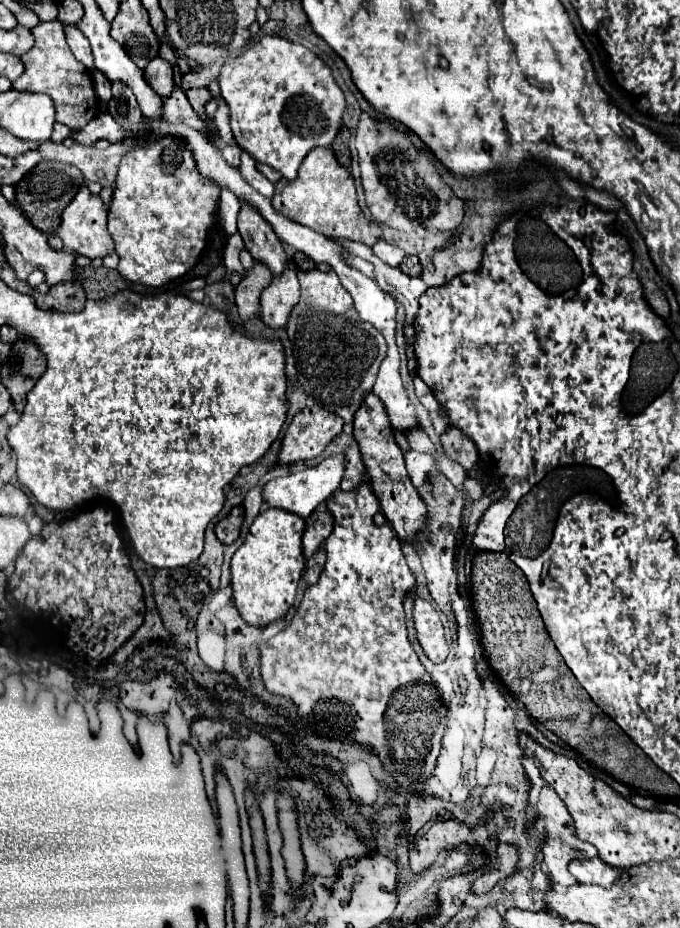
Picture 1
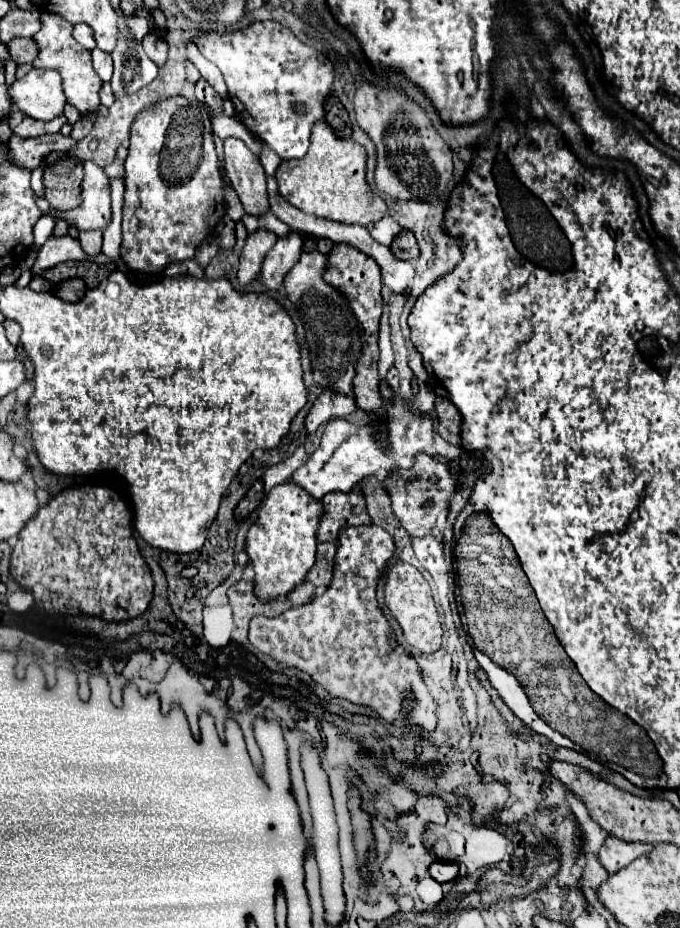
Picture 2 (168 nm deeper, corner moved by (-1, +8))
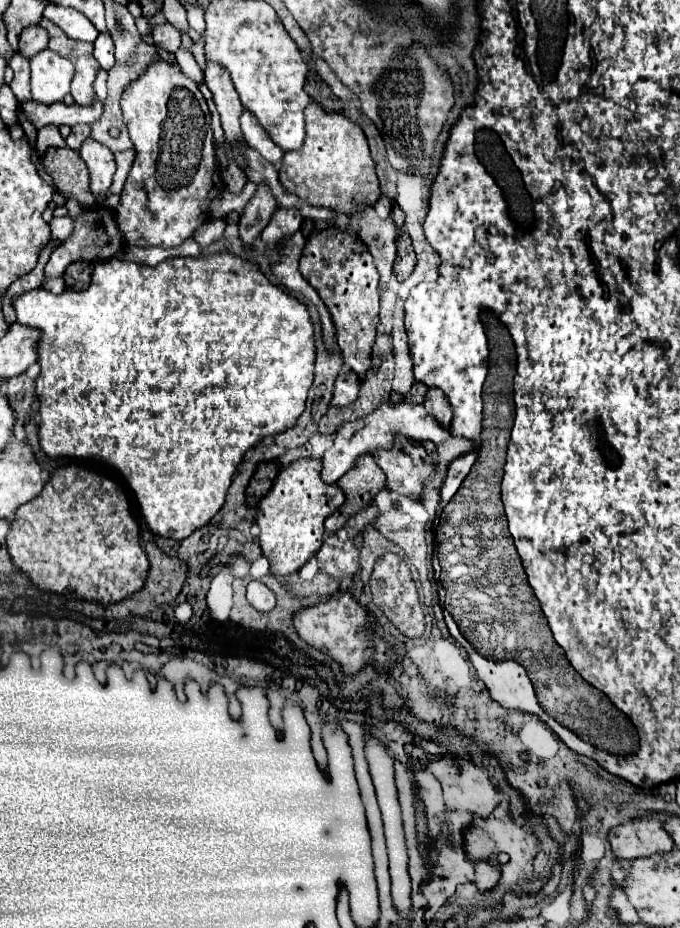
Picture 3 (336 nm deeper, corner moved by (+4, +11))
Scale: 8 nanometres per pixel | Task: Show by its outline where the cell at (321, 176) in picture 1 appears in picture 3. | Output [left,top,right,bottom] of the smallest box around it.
[280,104,380,214]

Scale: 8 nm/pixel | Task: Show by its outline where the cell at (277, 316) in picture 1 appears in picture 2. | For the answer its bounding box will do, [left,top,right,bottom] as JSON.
[261,231,303,291]

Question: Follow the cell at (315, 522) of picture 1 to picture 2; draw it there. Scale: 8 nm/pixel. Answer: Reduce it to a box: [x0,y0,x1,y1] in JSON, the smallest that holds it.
[317,493,371,543]

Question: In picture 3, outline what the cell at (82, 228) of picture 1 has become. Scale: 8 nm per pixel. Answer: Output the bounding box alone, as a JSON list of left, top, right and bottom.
[80,138,116,198]

